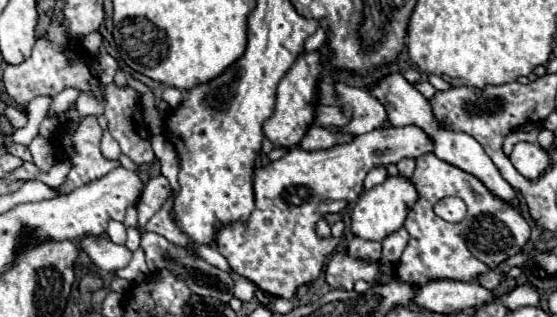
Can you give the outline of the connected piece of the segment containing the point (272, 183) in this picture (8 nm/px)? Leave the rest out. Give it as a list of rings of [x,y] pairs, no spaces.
[[[417,125],[379,127],[353,137],[349,143],[319,151],[289,149],[279,161],[255,169],[255,211],[247,225],[239,221],[219,229],[219,253],[259,289],[277,297],[293,297],[299,285],[313,283],[321,275],[325,259],[342,241],[342,237],[333,236],[319,239],[315,233],[317,221],[327,213],[343,211],[347,203],[355,201],[371,169],[399,163],[405,157],[417,159],[429,151],[431,137]]]

